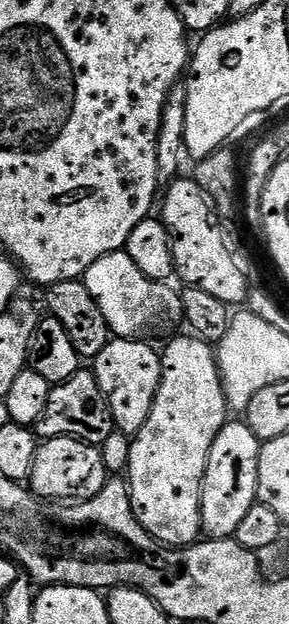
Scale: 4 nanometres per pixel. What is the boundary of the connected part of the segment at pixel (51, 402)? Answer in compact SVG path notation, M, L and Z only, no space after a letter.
M79 368L68 380L57 383L48 396L44 416L40 416L36 427L39 439L71 438L87 442L89 446L101 447L108 436L116 433L114 417L108 400L96 380L93 369Z

